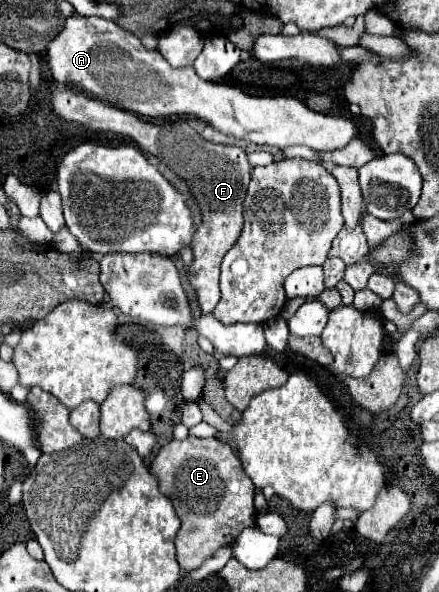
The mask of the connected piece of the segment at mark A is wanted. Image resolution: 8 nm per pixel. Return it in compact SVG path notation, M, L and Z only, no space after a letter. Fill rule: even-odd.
M68 17L64 29L48 45L48 65L58 83L74 85L124 111L142 117L194 115L226 135L256 145L274 145L278 149L306 145L316 151L334 151L356 137L350 119L316 113L294 97L246 95L238 87L200 79L192 67L176 69L160 51L148 51L134 33L106 19Z

